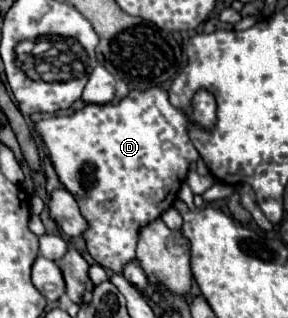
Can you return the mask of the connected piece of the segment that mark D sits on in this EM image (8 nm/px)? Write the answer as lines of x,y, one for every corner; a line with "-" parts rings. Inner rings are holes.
159,86
145,92
131,90
123,100
103,106
87,104
69,116
35,122
59,182
79,204
81,216
87,222
83,240
99,266
121,274
123,266
135,260
139,222
149,222
149,216
161,216
165,208
175,204
189,164
199,158
187,134
191,122
212,130
215,98
199,90
193,100
193,114
185,116
179,108
171,106
167,92

